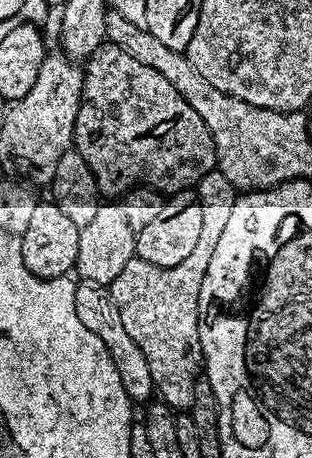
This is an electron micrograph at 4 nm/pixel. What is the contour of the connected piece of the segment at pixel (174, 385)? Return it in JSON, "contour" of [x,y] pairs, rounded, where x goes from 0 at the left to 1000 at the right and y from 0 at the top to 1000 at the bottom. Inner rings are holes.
{"contour":[[[702,369],[660,378],[660,386],[647,386],[647,395],[628,402],[622,415],[647,448],[647,502],[635,509],[635,537],[622,541],[622,552],[609,552],[609,561],[596,561],[583,579],[554,583],[510,583],[452,566],[420,566],[404,570],[404,587],[391,587],[391,596],[378,596],[378,605],[365,605],[353,620],[353,642],[372,662],[378,692],[391,692],[391,710],[404,716],[404,727],[417,727],[429,753],[455,762],[468,797],[481,797],[481,823],[497,860],[577,902],[612,891],[622,876],[622,841],[647,825],[654,801],[647,745],[635,727],[635,648],[647,631],[647,605],[660,605],[660,579],[673,579],[673,561],[686,561],[686,535],[699,535],[699,517],[712,517],[712,500],[724,500],[737,465],[750,459],[763,432],[756,406],[724,395]]]}

